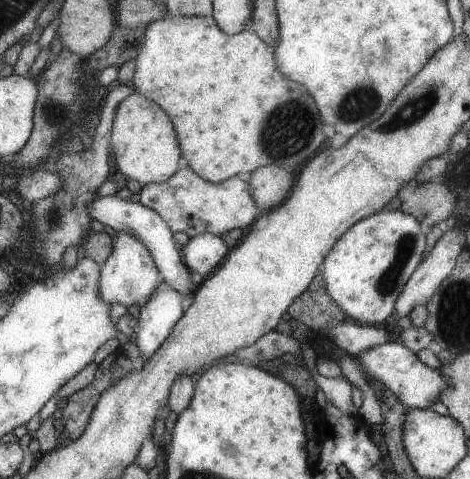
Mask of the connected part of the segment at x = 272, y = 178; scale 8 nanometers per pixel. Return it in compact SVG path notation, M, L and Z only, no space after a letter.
M264 167L247 176L253 189L253 198L266 212L278 207L292 193L292 173L284 167Z

